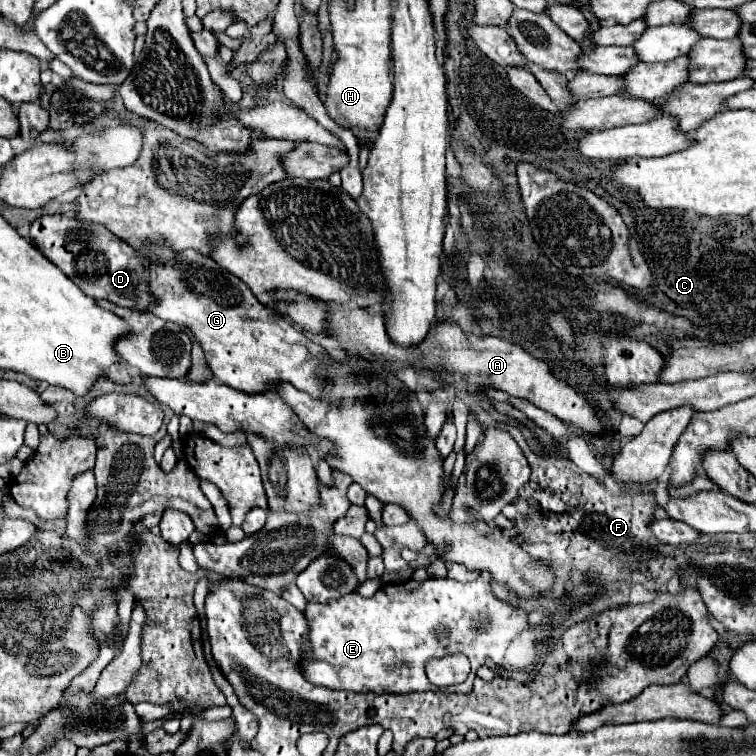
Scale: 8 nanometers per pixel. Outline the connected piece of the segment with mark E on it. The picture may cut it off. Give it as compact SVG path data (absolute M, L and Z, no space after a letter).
M427 578L425 582L395 582L381 586L373 598L363 598L355 592L329 602L329 604L309 604L305 612L309 620L309 642L311 652L303 654L303 674L309 682L317 686L327 686L333 690L353 690L353 692L391 692L391 694L407 694L407 692L423 692L423 690L441 690L431 684L425 674L425 664L429 658L441 658L447 654L461 652L471 660L471 674L465 682L457 686L449 686L449 692L471 692L475 672L479 666L487 666L491 670L525 670L533 672L537 662L545 656L545 640L551 638L551 632L543 632L551 624L549 618L543 618L541 626L531 624L527 612L519 606L501 602L493 592L491 584L483 578L475 582L457 582L451 578Z

